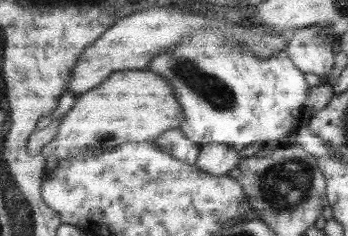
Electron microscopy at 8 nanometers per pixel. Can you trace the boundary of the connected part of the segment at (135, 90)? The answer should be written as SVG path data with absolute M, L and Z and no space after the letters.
M147 69L115 72L97 88L77 95L57 136L45 146L43 154L47 157L57 155L63 160L85 151L107 152L122 144L153 142L157 135L178 129L183 118L183 109L163 77Z

